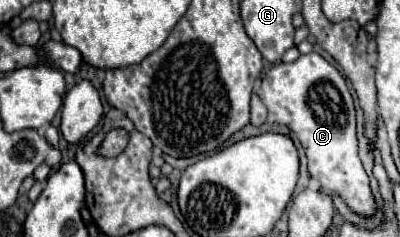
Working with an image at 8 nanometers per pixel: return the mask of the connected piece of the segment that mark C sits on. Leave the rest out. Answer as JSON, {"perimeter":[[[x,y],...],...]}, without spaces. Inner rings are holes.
{"perimeter":[[[310,52],[292,64],[274,64],[256,90],[268,108],[268,122],[294,132],[308,158],[308,174],[320,180],[320,190],[338,194],[348,208],[364,218],[378,214],[378,204],[370,188],[370,178],[358,156],[356,110],[342,74],[320,54]]]}

